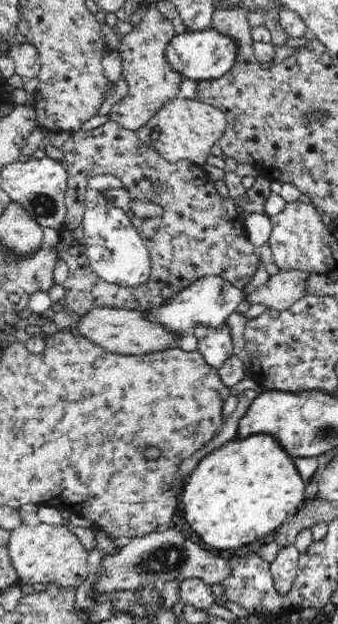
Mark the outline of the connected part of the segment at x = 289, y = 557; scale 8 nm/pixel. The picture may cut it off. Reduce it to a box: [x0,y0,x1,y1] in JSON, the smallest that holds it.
[269,544,301,595]

